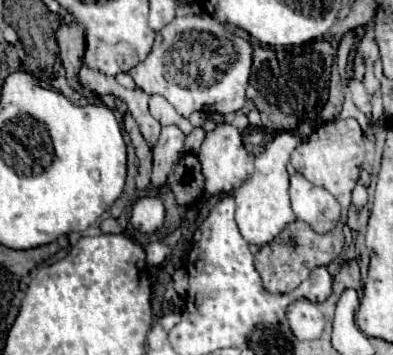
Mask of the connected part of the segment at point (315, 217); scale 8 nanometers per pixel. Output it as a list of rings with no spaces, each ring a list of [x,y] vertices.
[[[298,172],[290,174],[290,200],[298,220],[308,222],[316,232],[330,232],[340,220],[338,200],[324,188],[310,184]]]

